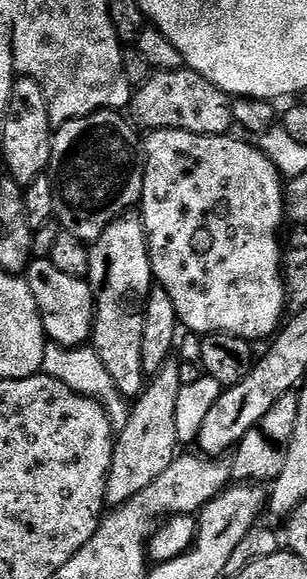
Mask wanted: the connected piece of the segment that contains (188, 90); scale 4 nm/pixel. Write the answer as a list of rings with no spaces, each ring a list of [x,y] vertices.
[[[185,66],[171,72],[155,71],[150,79],[133,89],[128,105],[128,116],[139,129],[146,128],[147,133],[160,130],[184,130],[201,136],[224,136],[235,127],[230,105],[231,97],[220,91],[208,78],[196,74]]]

